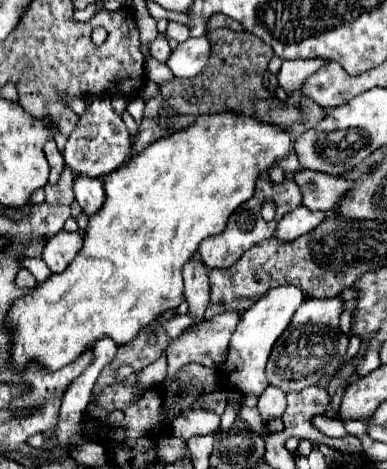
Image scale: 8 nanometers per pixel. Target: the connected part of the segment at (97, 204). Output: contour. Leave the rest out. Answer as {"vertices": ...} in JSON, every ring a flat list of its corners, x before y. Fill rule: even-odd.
{"vertices":[[77,175,75,181,73,181,73,191,75,191,77,203,81,205,81,209,87,215,93,215,95,211,101,209,103,199,105,199,101,179,91,179,87,175]]}

